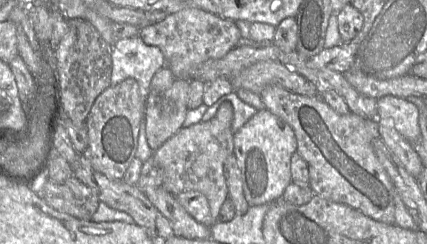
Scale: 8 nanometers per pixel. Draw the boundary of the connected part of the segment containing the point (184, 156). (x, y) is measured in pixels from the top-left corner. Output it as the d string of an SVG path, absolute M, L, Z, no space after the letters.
M223 102L212 119L181 127L153 154L155 162L163 171L162 187L174 196L184 191L204 194L209 202L213 223L219 220L220 208L229 197L223 167L226 158L234 154L234 134L231 130L233 115L232 104Z

